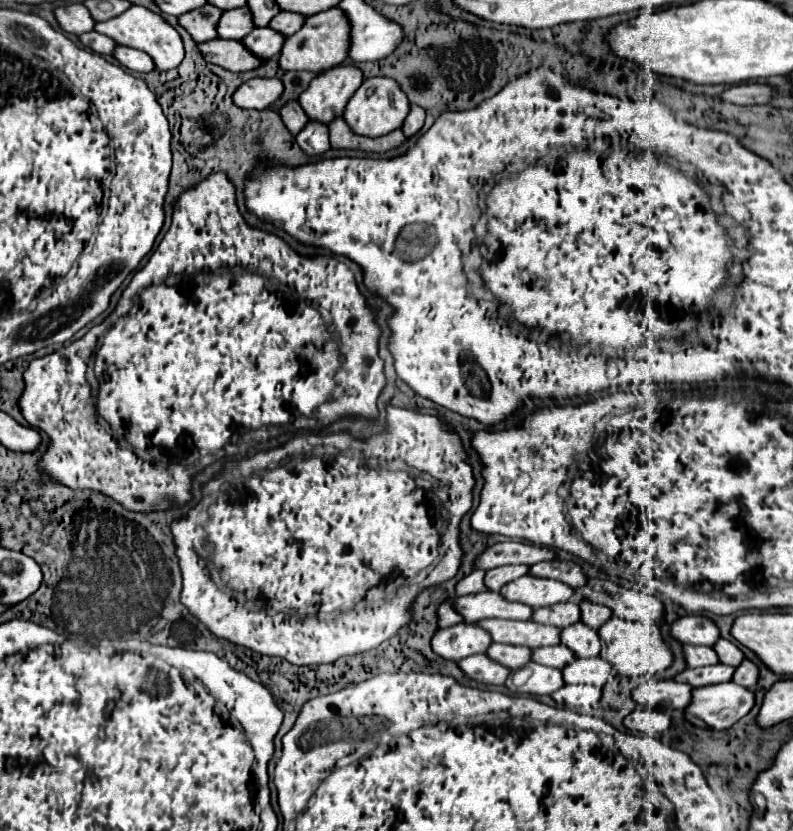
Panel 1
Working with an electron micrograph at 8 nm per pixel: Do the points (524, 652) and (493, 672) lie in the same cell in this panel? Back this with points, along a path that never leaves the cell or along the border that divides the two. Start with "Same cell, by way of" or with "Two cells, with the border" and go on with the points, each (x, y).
Two cells, with the border (485, 654), (489, 658), (492, 658), (492, 661), (496, 661), (496, 663), (499, 663), (500, 665), (507, 667), (511, 672)

